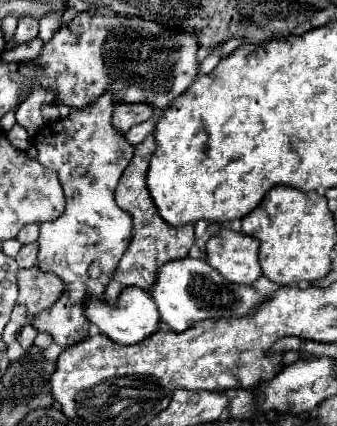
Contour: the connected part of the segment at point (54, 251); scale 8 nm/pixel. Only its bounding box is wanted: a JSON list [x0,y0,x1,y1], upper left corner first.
[32,92,134,348]

